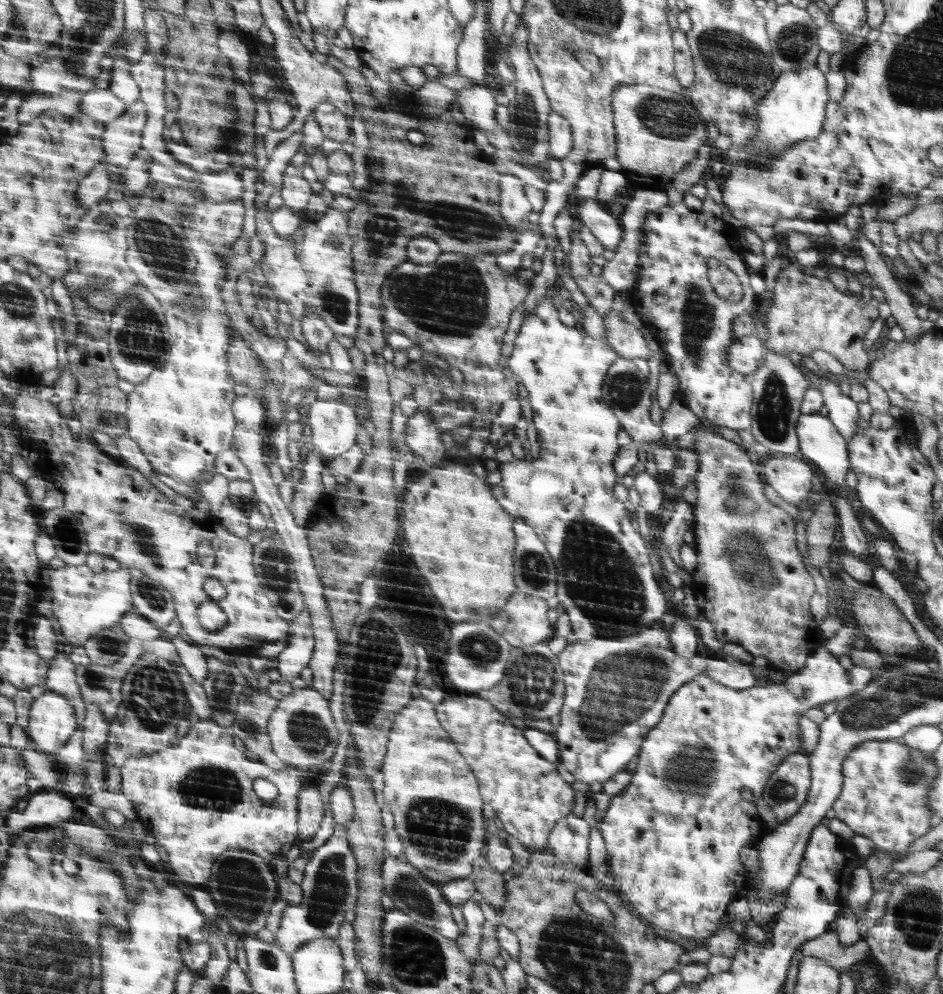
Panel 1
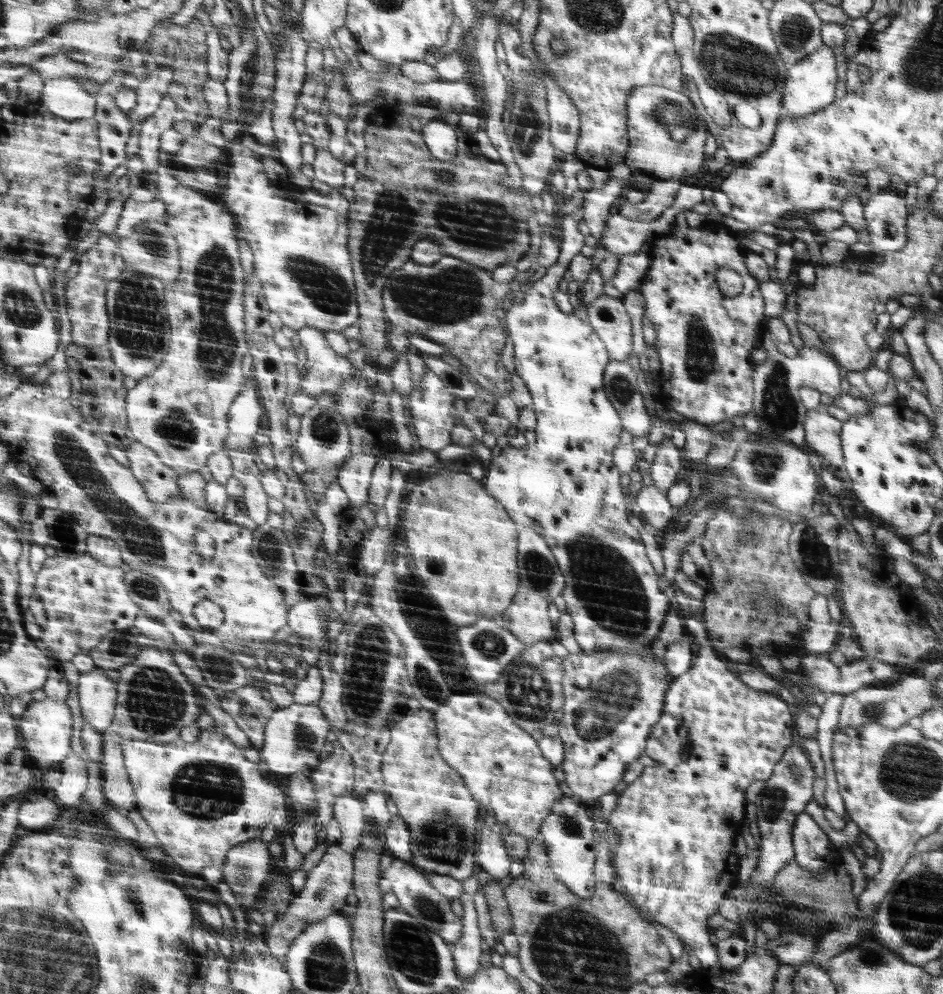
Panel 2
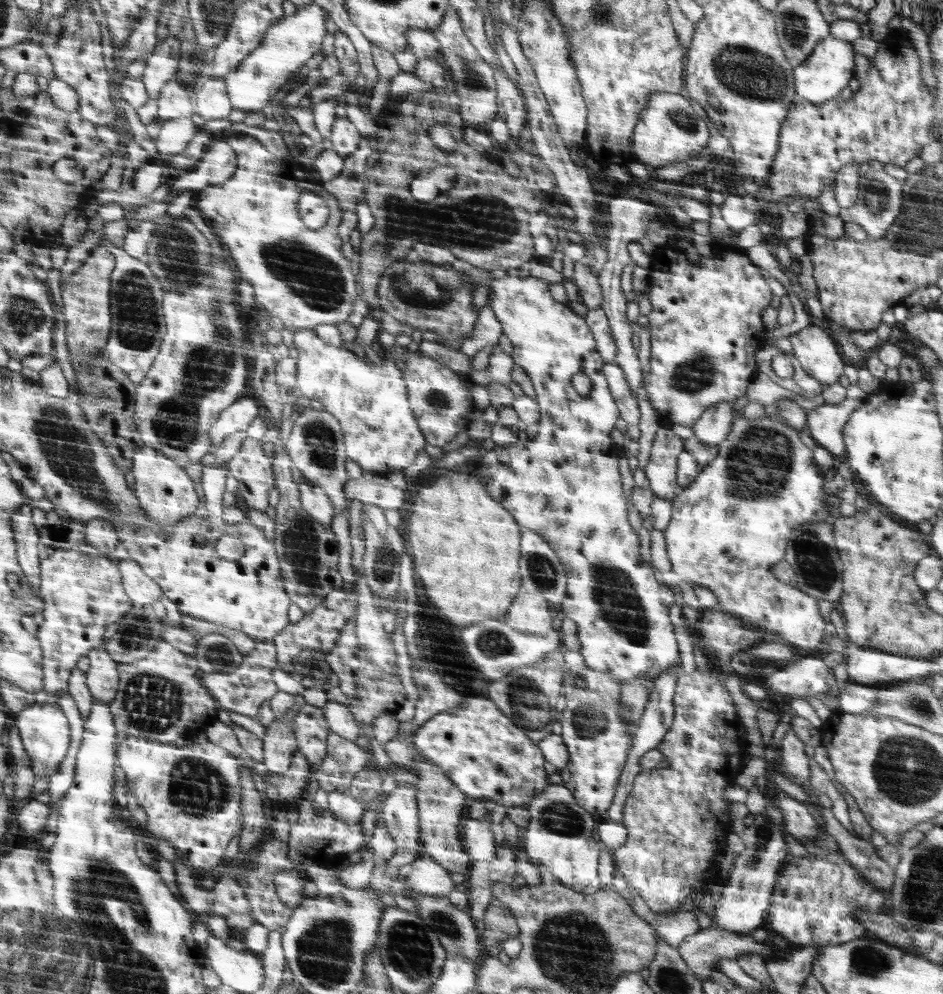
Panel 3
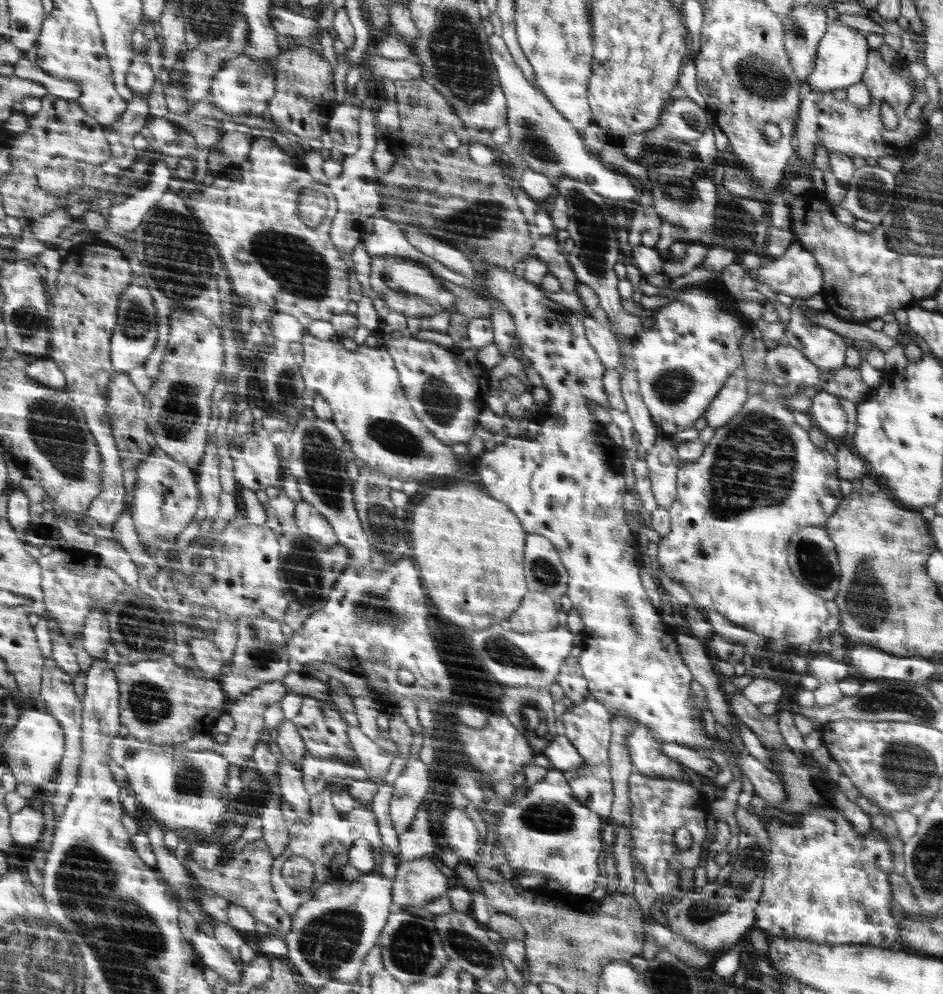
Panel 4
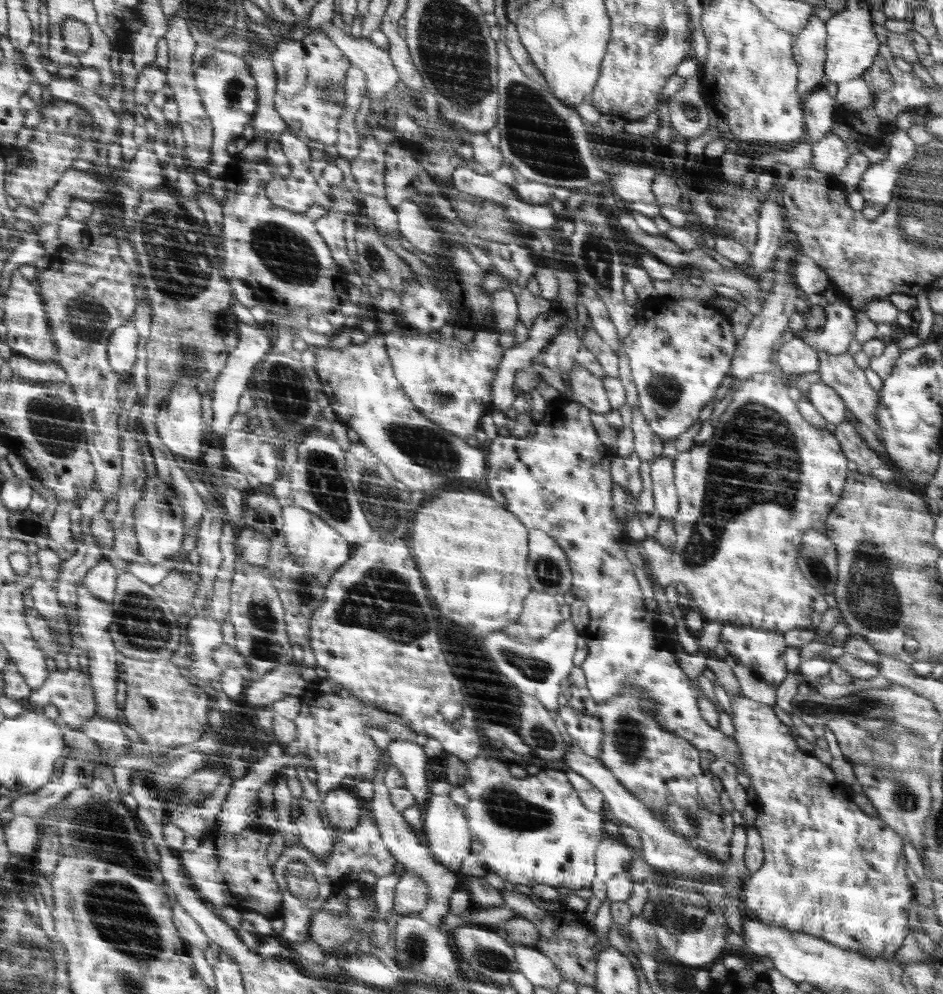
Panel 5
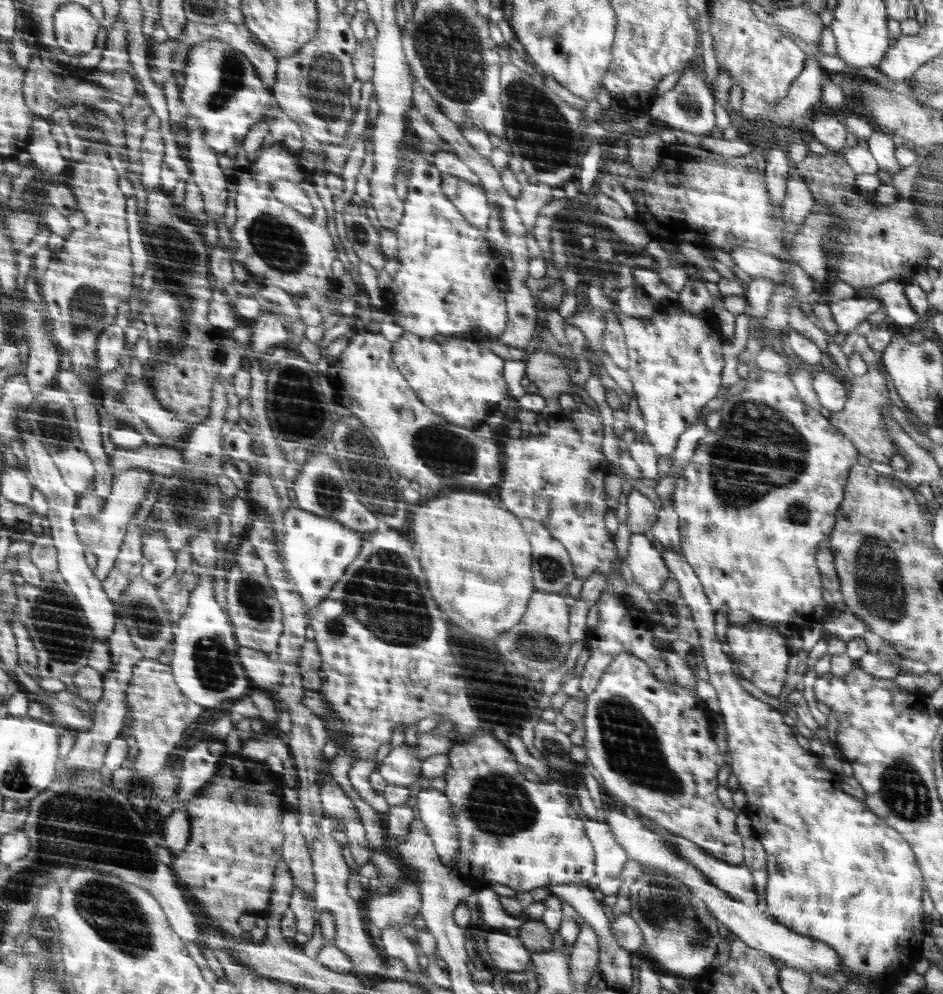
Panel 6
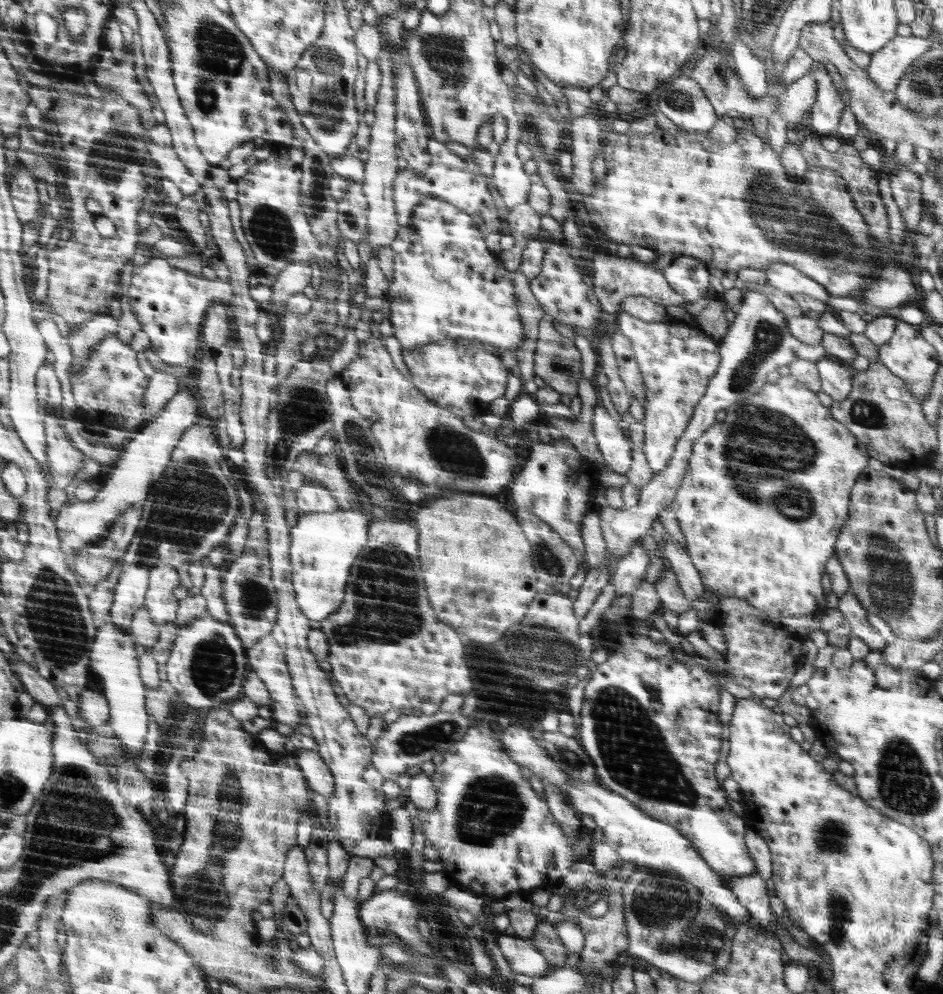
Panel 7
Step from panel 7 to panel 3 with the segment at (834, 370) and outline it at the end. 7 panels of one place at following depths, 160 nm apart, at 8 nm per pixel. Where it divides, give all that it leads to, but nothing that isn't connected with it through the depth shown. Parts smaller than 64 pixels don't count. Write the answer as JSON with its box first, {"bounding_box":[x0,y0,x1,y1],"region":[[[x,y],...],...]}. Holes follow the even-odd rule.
{"bounding_box":[806,385,869,461],"region":[[[857,385],[847,389],[844,402],[838,404],[818,400],[807,409],[806,435],[814,444],[828,450],[837,461],[845,455],[844,431],[850,416],[869,395]]]}

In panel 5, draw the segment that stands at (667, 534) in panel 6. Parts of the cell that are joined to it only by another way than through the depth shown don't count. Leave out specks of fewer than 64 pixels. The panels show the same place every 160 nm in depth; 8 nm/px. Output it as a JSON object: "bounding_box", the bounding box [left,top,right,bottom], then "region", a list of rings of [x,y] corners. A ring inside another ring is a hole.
{"bounding_box":[651,456,679,524],"region":[[[661,456],[652,461],[651,481],[655,510],[660,514],[661,520],[674,524],[678,514],[679,498],[674,484],[673,460]]]}

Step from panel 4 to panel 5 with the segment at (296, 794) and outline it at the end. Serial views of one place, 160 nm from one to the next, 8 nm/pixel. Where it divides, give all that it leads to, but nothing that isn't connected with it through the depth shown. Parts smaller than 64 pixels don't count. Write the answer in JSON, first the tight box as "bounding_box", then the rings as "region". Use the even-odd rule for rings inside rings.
{"bounding_box":[294,795,333,860],"region":[[[301,795],[300,798],[295,798],[294,809],[295,823],[300,832],[299,841],[312,856],[318,857],[318,860],[326,860],[332,854],[333,837],[328,832],[327,824],[322,821],[318,807]]]}

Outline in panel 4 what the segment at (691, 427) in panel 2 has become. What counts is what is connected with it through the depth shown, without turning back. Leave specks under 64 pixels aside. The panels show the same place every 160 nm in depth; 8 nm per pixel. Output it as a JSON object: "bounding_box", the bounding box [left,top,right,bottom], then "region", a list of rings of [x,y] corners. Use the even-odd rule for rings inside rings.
{"bounding_box":[706,366,748,429],"region":[[[740,366],[736,373],[730,375],[722,391],[718,392],[706,412],[706,424],[716,429],[730,423],[738,414],[748,397],[746,369]]]}

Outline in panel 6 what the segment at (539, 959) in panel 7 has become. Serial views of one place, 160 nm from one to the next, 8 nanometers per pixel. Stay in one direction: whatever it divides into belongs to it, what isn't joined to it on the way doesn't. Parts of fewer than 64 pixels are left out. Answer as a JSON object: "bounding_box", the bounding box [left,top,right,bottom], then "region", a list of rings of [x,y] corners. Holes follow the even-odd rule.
{"bounding_box":[486,930,531,977],"region":[[[493,930],[486,936],[486,952],[503,977],[508,972],[529,971],[531,951],[518,938],[513,938],[505,930]]]}

